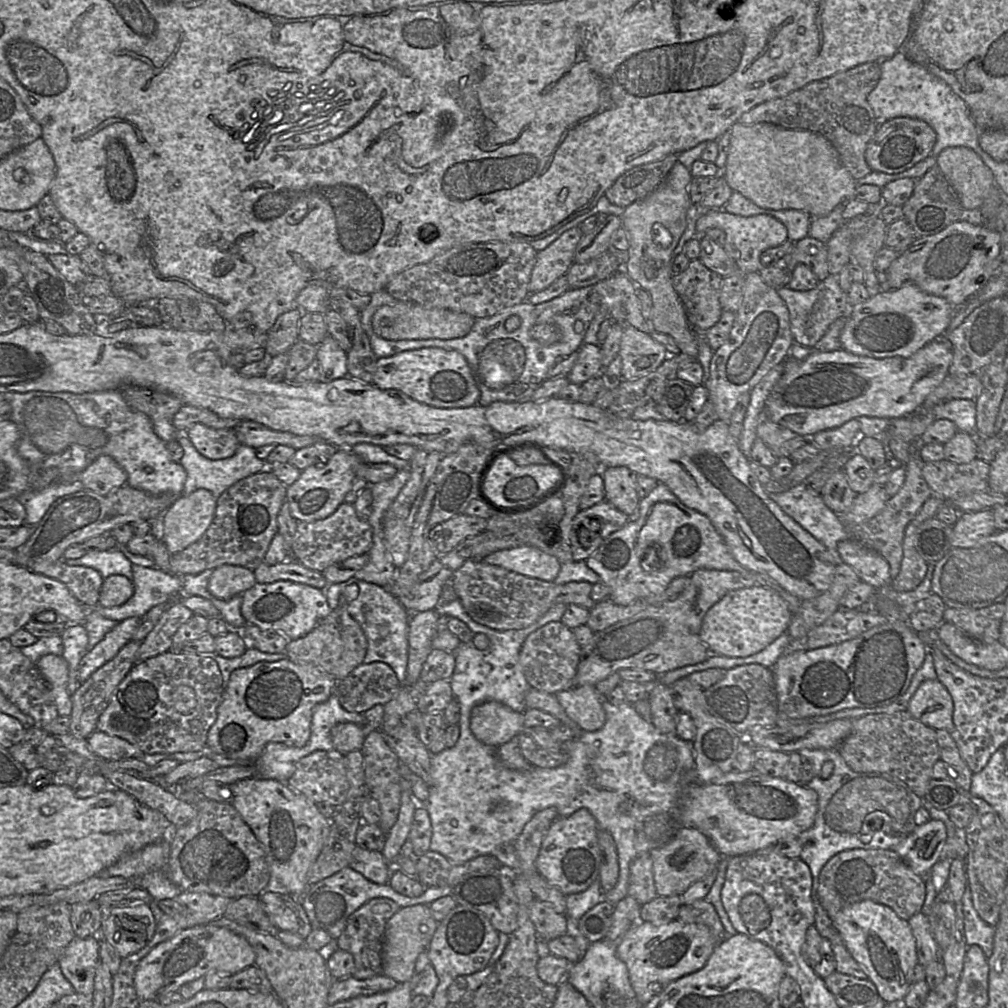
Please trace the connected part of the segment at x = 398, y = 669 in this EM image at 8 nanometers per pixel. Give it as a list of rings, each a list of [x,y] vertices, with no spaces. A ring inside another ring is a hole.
[[[351,577],[345,582],[328,584],[325,594],[332,610],[338,607],[346,607],[351,617],[361,626],[368,642],[363,664],[384,662],[394,670],[399,683],[405,684],[408,666],[408,623],[411,615],[398,599],[386,587],[368,583],[355,577]],[[352,584],[358,586],[359,593],[354,600],[346,602],[344,592]],[[381,625],[387,626],[389,629],[386,637],[381,637],[379,634],[378,627]]]

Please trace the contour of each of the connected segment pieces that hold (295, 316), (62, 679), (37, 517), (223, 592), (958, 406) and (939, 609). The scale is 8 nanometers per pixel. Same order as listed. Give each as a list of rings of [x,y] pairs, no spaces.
[[[298,307],[281,314],[267,333],[264,349],[268,357],[286,353],[299,339],[299,320],[302,310]]]
[[[46,654],[38,659],[36,667],[48,683],[60,716],[72,711],[71,695],[67,690],[69,667],[62,655]]]
[[[76,481],[73,483],[53,483],[40,489],[24,492],[17,499],[26,509],[25,525],[36,526],[57,499],[83,489],[83,484]]]
[[[222,565],[213,570],[208,590],[216,598],[230,600],[243,594],[256,583],[253,571],[241,566]]]
[[[952,399],[932,407],[936,420],[948,419],[956,426],[958,431],[974,434],[976,426],[975,400]]]
[[[935,593],[919,600],[909,616],[909,625],[916,632],[936,630],[943,620],[946,605]]]

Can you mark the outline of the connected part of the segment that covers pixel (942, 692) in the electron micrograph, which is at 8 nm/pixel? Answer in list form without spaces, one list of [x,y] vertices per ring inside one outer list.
[[[937,679],[925,680],[908,704],[907,711],[917,720],[934,730],[954,730],[954,704],[945,686]]]

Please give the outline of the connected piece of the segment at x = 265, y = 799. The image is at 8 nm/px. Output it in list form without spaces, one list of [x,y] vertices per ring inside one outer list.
[[[252,777],[231,784],[232,806],[239,812],[261,844],[271,879],[264,891],[287,894],[301,901],[309,886],[309,871],[324,848],[330,833],[330,820],[318,810],[317,805],[293,790],[287,782]]]

